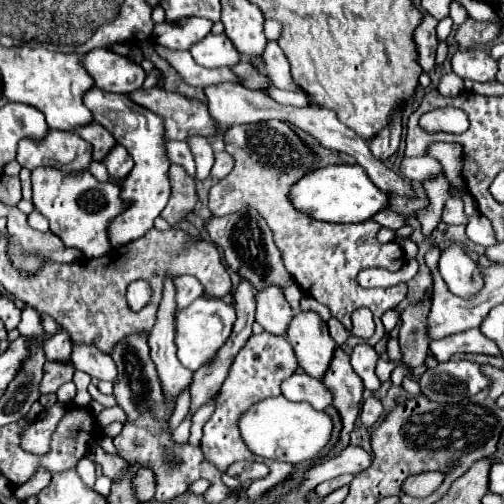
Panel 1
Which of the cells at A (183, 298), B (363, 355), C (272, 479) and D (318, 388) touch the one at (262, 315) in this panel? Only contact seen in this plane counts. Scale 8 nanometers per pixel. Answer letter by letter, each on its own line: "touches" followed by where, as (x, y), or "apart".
A: apart
B: apart
C: touches (273, 334)
D: apart

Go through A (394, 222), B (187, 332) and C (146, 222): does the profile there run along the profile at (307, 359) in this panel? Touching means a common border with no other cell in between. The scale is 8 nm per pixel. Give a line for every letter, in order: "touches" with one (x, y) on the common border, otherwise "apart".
A: apart
B: apart
C: apart

